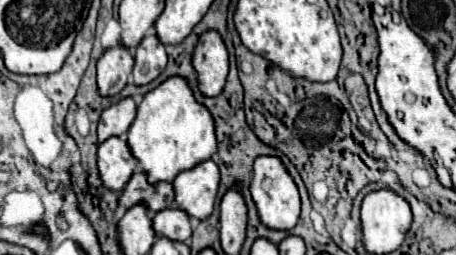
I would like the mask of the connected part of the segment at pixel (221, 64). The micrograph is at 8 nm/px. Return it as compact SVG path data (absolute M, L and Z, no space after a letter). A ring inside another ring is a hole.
M206 31L194 51L192 65L198 73L200 91L204 95L218 95L224 89L228 75L228 51L218 31Z

